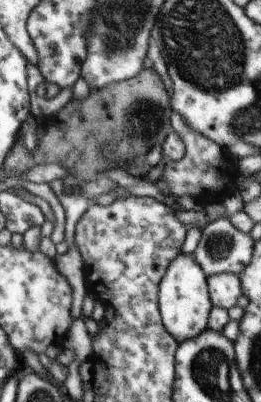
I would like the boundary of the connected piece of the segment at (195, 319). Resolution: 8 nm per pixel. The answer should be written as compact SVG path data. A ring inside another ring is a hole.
M179 253L169 264L159 284L158 306L167 331L177 343L193 339L208 329L208 319L212 310L208 292L207 275L192 255Z

